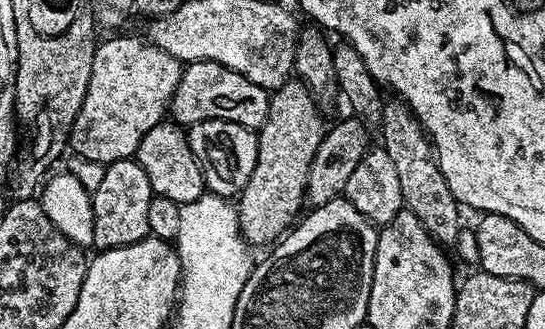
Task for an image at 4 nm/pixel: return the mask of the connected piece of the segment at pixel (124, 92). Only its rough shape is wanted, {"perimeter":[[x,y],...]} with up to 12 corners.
{"perimeter":[[122,35],[95,46],[73,154],[129,159],[184,64]]}

